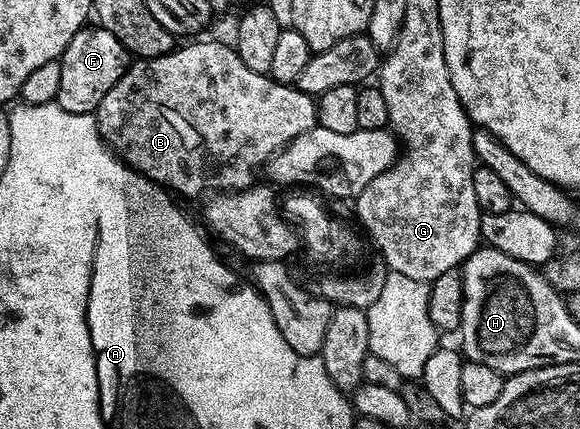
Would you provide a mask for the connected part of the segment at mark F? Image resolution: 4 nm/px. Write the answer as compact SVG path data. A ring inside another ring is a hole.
M84 27L77 31L77 35L73 35L69 47L65 47L58 62L61 67L61 84L57 86L55 104L70 113L94 114L101 99L109 95L109 87L113 87L113 83L125 75L129 54L117 35L109 35L109 31L98 27Z

